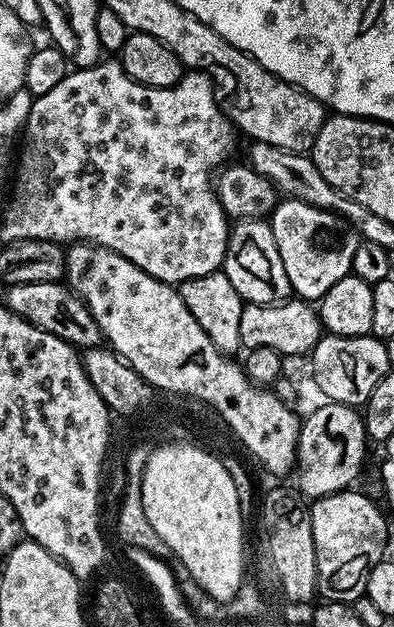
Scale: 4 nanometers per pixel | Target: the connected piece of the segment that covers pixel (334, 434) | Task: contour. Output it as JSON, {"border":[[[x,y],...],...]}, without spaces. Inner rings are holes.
{"border":[[[322,401],[318,410],[313,410],[309,415],[304,415],[301,424],[301,435],[297,445],[297,465],[295,486],[306,499],[316,500],[325,498],[328,494],[338,494],[340,490],[348,490],[361,474],[361,465],[365,462],[365,420],[362,411],[356,406],[348,406],[342,402]]]}

